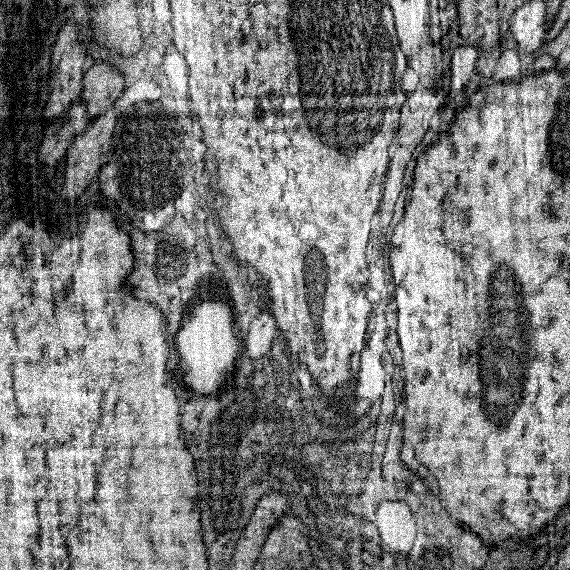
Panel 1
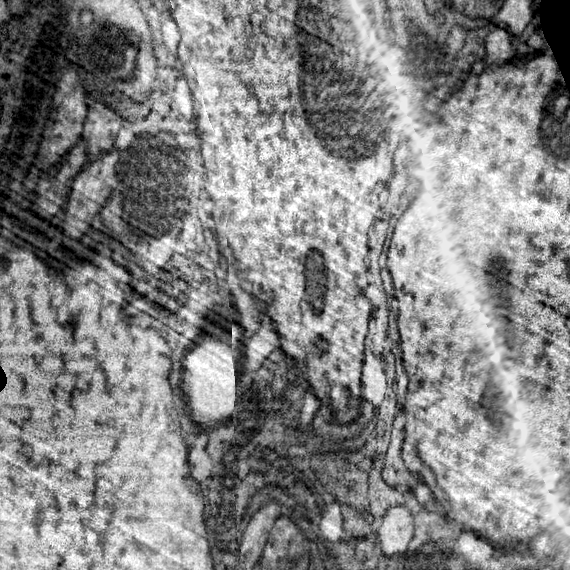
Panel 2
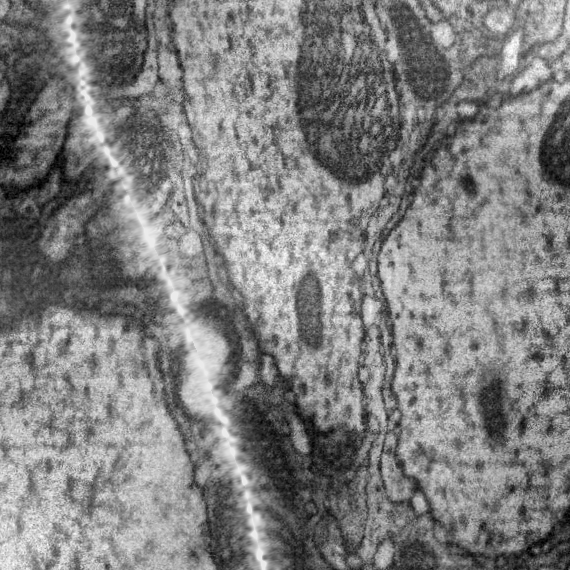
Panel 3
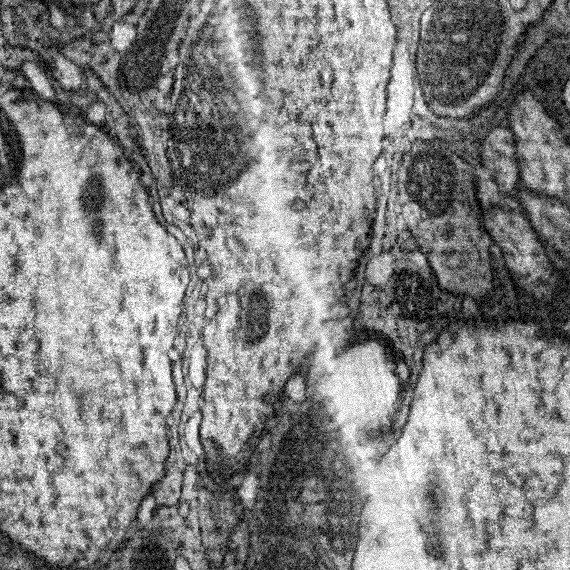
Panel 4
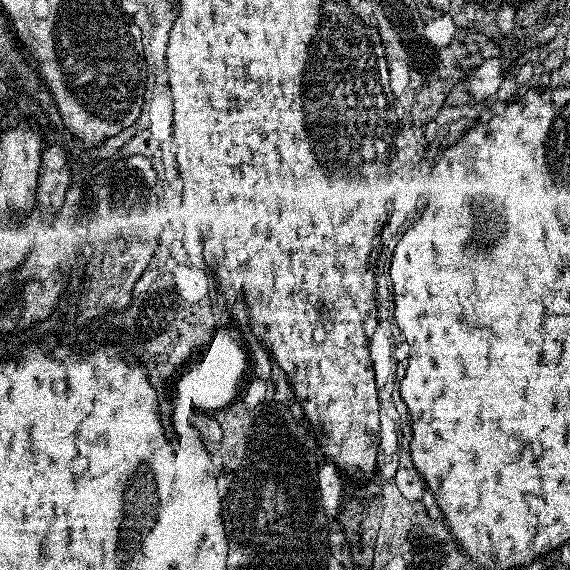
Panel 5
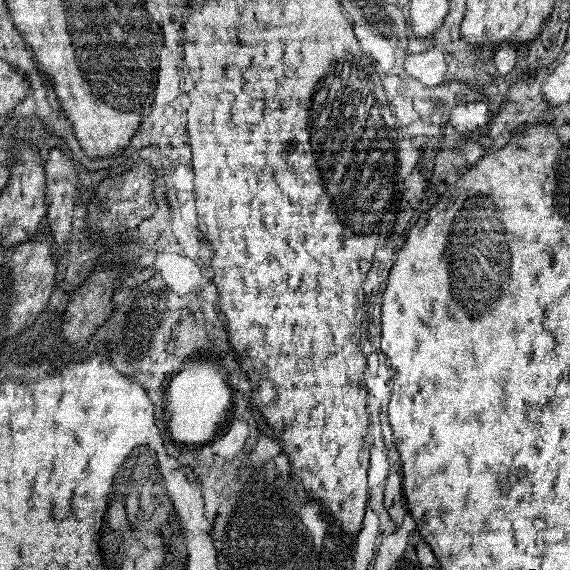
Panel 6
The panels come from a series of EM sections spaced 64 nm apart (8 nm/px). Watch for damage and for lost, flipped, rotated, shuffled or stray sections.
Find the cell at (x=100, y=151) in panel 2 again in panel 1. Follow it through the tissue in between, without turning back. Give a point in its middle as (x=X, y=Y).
(x=102, y=86)

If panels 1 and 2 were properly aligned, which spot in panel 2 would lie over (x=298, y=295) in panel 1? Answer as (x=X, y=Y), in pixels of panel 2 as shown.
(x=300, y=289)

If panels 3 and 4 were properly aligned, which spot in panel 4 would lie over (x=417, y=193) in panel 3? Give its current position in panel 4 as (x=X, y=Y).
(x=147, y=193)

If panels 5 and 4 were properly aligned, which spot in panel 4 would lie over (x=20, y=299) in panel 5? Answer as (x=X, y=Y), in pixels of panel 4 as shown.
(x=554, y=290)

